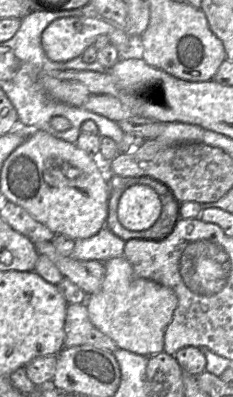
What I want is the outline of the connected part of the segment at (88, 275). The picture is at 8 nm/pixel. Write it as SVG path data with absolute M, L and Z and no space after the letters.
M37 242L34 244L39 255L47 256L59 269L64 278L81 288L86 294L98 293L105 277L105 266L101 261L81 261L71 256L62 256L52 242Z

